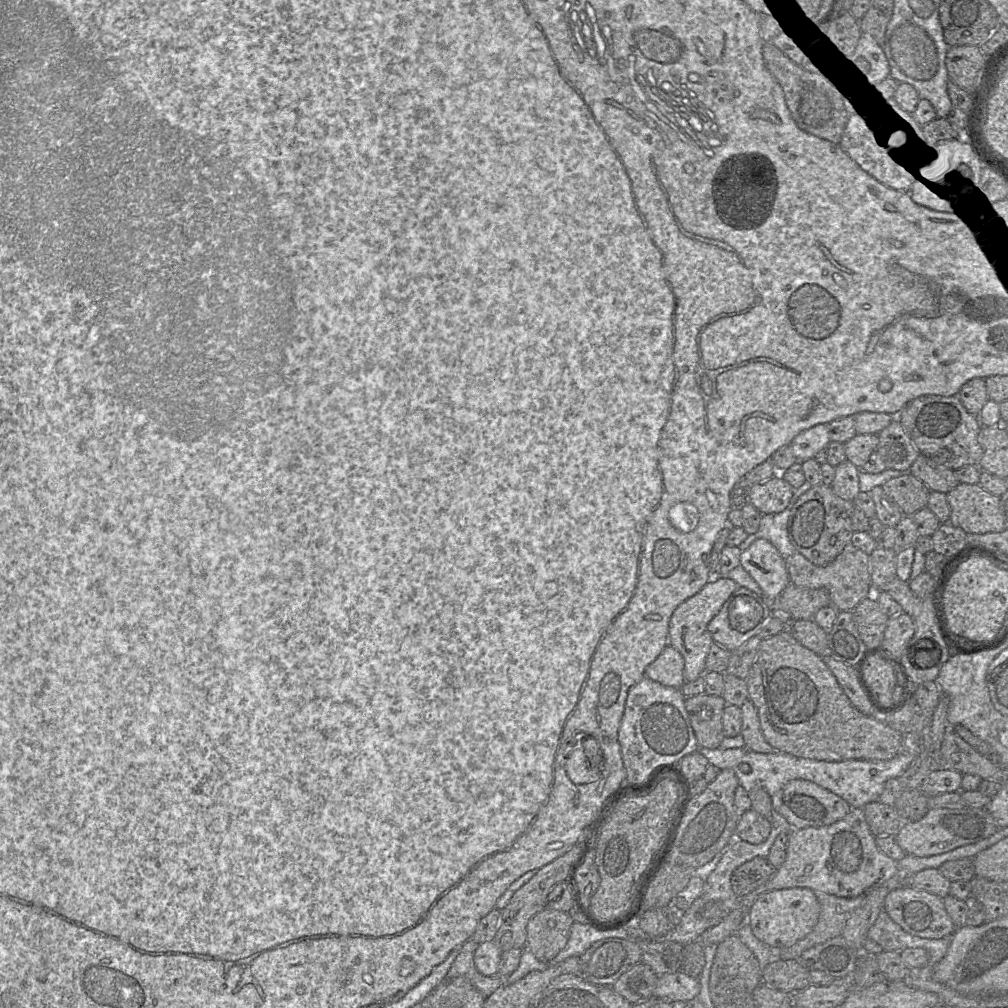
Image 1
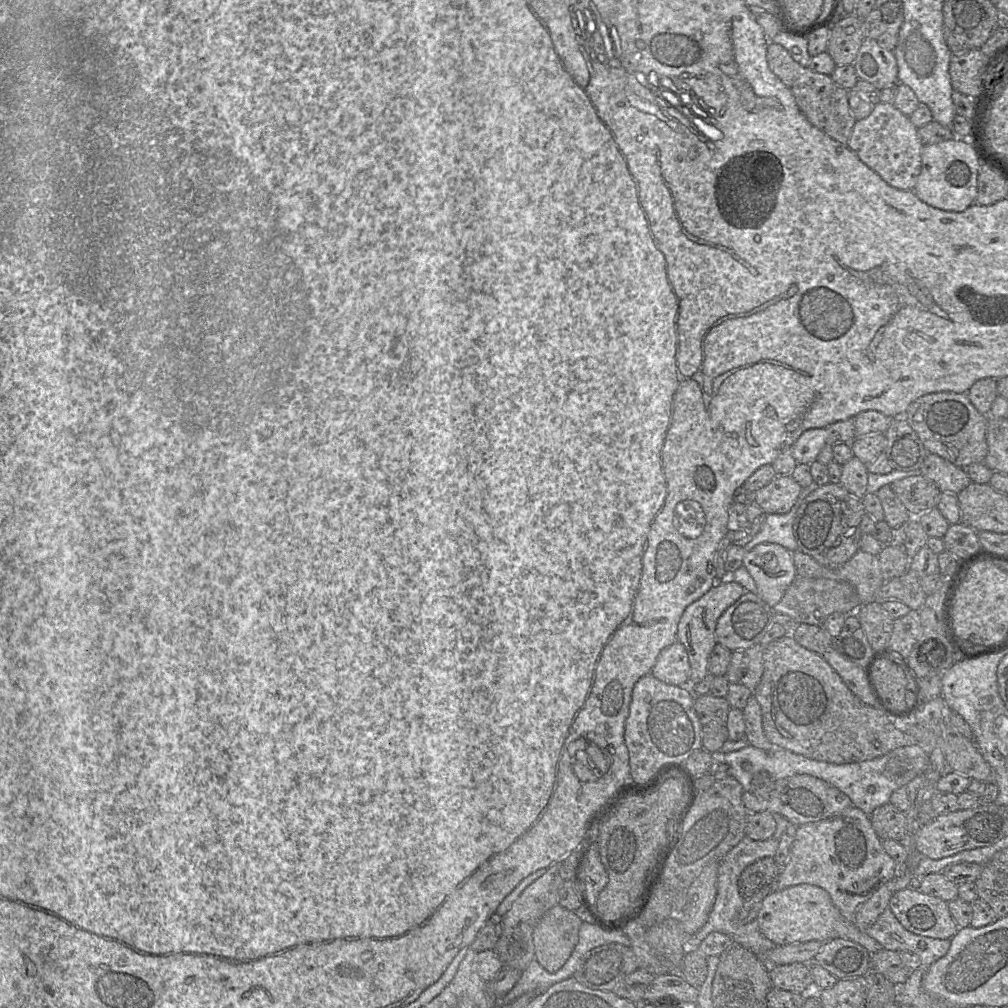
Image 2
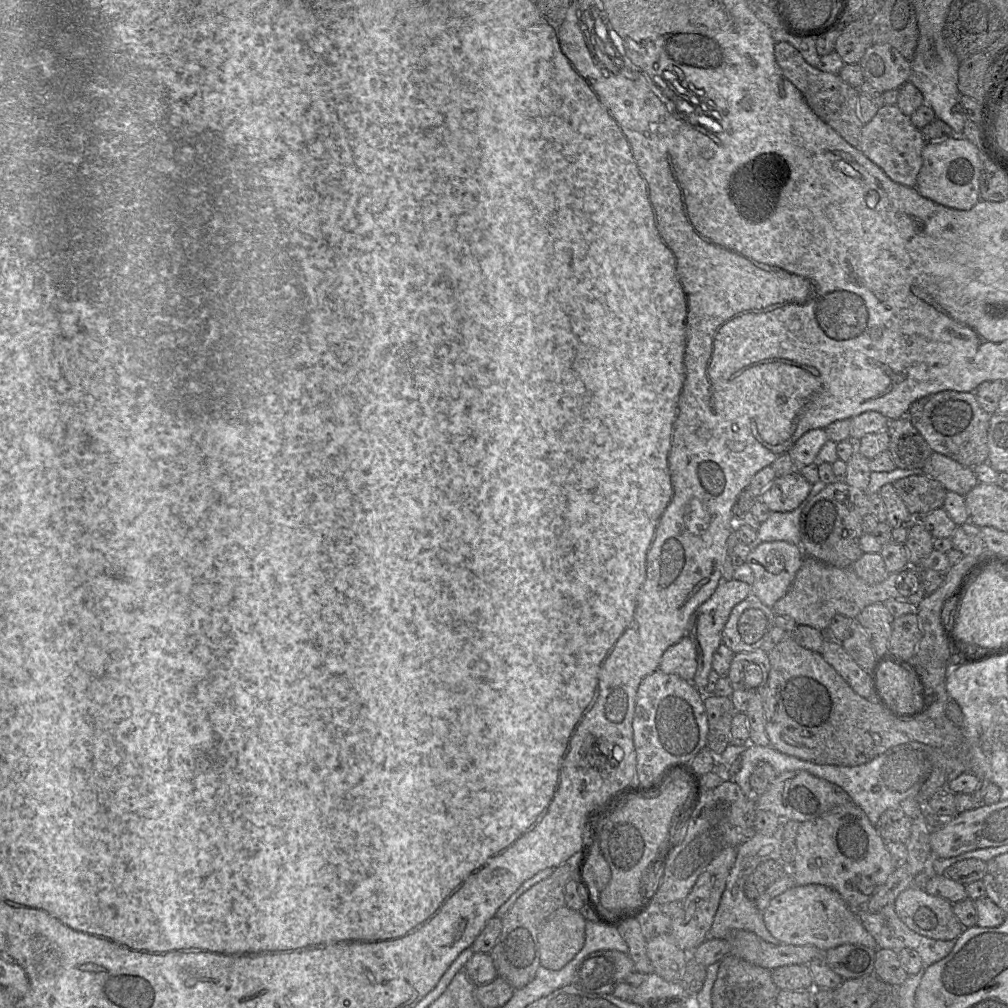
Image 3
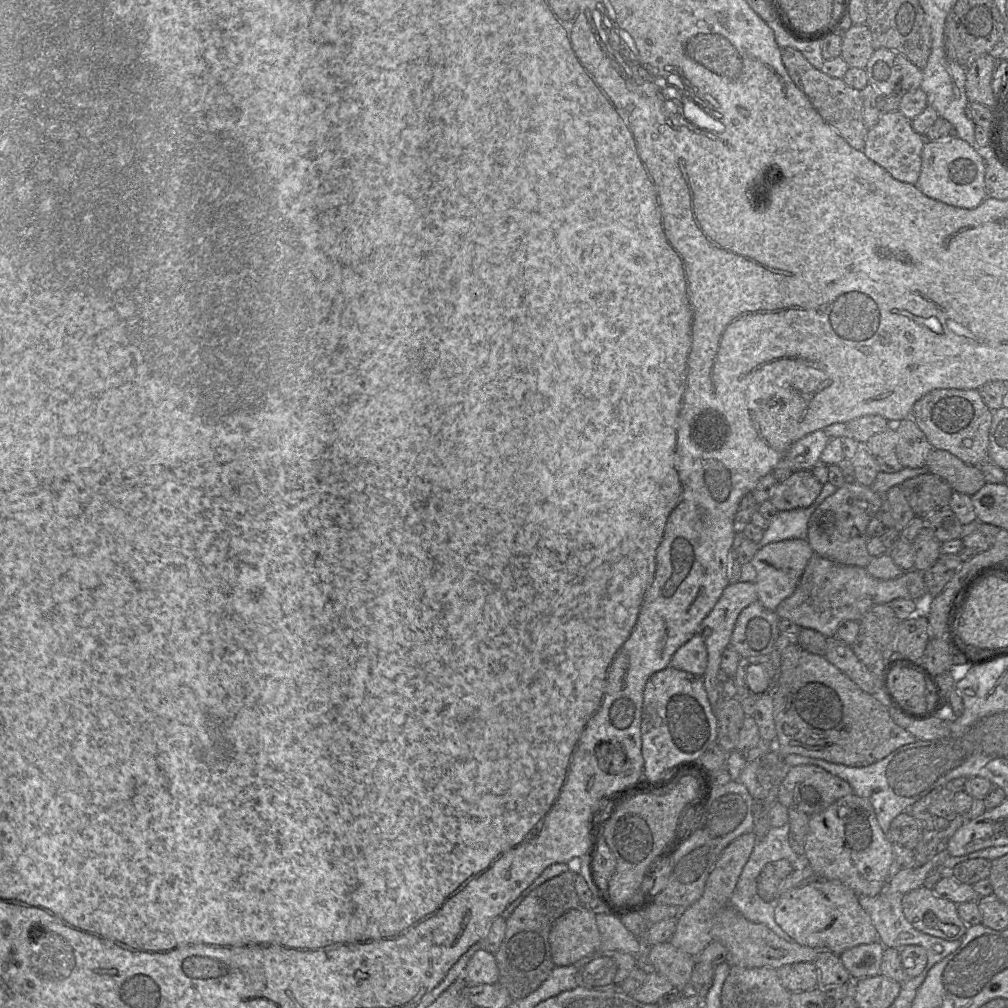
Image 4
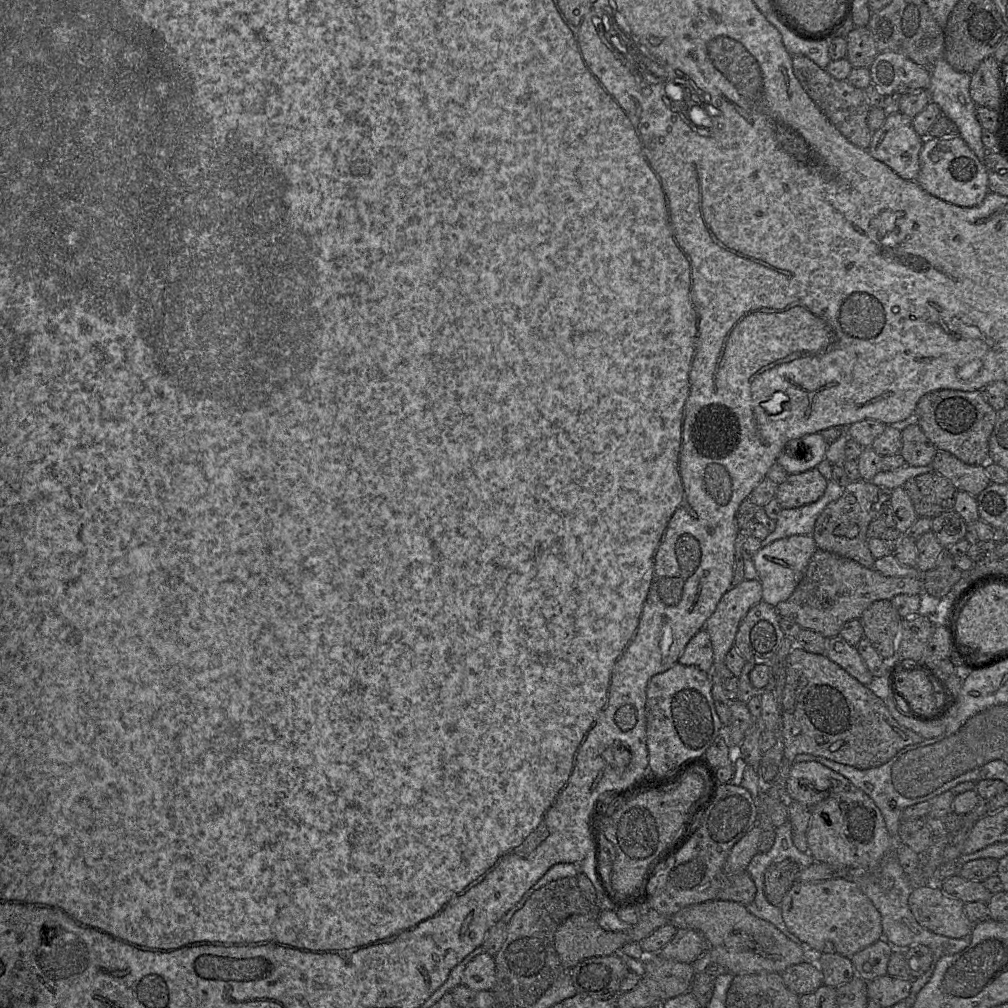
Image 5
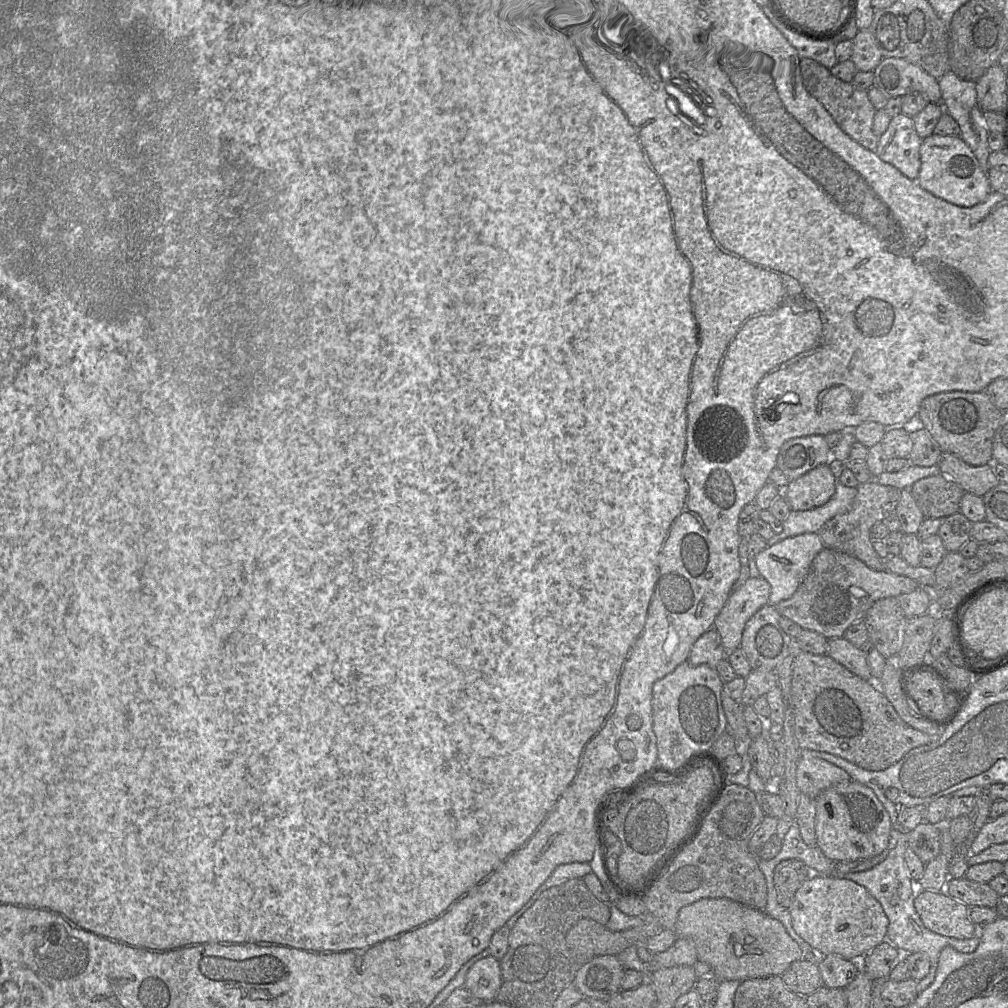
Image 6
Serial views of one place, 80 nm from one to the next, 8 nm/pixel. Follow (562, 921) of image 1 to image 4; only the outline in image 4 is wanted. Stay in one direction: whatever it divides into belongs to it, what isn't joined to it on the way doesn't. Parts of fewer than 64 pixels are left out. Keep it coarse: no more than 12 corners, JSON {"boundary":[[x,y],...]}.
{"boundary":[[585,906],[553,923],[549,944],[556,966],[597,952],[596,914]]}

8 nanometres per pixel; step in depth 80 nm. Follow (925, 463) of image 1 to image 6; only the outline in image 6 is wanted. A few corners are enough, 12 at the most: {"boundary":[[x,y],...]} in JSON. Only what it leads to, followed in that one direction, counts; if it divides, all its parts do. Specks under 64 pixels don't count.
{"boundary":[[942,451],[936,465],[966,493],[999,484],[992,464],[970,465]]}

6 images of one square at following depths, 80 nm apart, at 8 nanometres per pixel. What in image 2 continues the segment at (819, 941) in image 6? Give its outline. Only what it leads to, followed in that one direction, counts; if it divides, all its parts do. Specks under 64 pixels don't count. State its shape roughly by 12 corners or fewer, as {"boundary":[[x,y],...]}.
{"boundary":[[826,890],[772,891],[756,920],[775,946],[841,938],[883,949]]}

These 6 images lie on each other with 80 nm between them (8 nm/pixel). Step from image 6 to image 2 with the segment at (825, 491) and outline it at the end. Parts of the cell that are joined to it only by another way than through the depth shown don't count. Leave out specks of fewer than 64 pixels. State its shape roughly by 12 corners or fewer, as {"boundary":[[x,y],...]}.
{"boundary":[[776,475],[754,492],[767,514],[784,514],[802,487],[791,475]]}

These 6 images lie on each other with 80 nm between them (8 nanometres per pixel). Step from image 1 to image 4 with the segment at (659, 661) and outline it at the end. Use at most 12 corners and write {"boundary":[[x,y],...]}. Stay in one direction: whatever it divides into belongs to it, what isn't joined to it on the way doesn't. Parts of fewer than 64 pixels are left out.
{"boundary":[[696,633],[673,654],[671,667],[702,676],[707,650]]}

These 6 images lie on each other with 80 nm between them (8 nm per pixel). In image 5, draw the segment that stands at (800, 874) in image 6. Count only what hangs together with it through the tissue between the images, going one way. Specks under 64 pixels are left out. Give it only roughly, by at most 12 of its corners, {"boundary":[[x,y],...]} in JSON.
{"boundary":[[791,859],[765,872],[769,903],[780,908],[803,868]]}

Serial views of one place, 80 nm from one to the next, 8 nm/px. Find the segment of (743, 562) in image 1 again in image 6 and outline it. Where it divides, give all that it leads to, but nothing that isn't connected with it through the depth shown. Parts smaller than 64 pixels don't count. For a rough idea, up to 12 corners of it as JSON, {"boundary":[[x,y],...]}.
{"boundary":[[817,533],[755,556],[774,606],[794,594],[823,548]]}

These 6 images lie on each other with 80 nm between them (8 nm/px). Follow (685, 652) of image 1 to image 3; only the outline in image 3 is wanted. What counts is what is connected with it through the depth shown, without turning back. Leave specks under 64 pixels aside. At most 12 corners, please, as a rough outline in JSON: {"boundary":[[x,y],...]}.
{"boundary":[[721,577],[689,619],[695,646],[692,683],[702,695],[731,610],[750,593]]}

